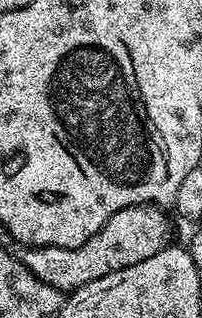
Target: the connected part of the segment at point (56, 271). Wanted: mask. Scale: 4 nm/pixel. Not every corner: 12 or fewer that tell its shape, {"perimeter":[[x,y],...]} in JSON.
{"perimeter":[[121,208],[77,248],[20,245],[45,284],[70,292],[172,245],[172,215]]}

